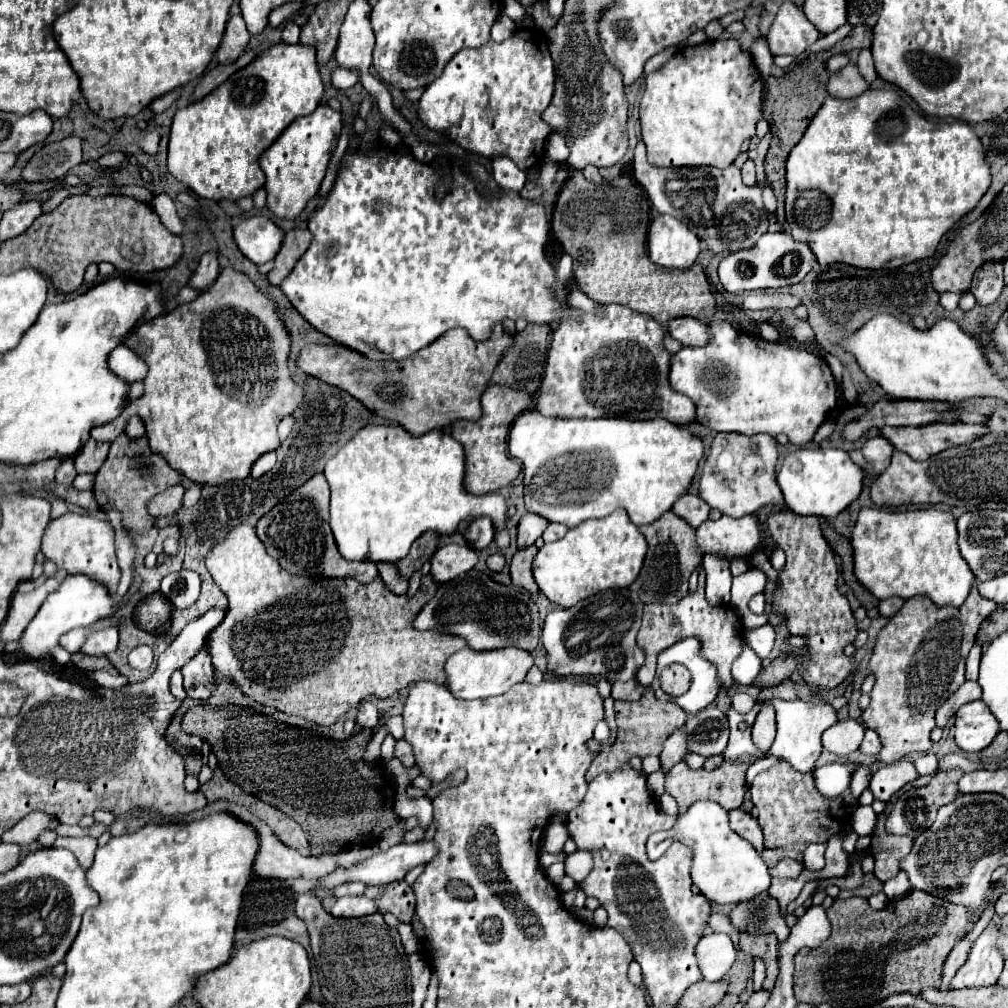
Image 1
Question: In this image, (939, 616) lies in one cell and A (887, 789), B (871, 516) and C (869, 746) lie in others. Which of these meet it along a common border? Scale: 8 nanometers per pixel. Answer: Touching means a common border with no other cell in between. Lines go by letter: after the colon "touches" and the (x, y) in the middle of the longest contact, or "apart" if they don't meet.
A: touches (896, 761)
B: touches (943, 604)
C: touches (880, 741)

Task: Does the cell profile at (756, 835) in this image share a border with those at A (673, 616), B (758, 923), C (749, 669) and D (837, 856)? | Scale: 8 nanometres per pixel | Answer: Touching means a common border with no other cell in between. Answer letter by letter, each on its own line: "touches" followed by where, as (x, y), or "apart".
A: apart
B: apart
C: apart
D: apart

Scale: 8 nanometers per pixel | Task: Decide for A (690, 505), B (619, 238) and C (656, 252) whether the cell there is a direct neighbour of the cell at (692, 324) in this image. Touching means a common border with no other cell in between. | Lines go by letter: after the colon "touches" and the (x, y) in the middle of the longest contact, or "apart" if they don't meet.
A: apart
B: touches (685, 316)
C: apart

